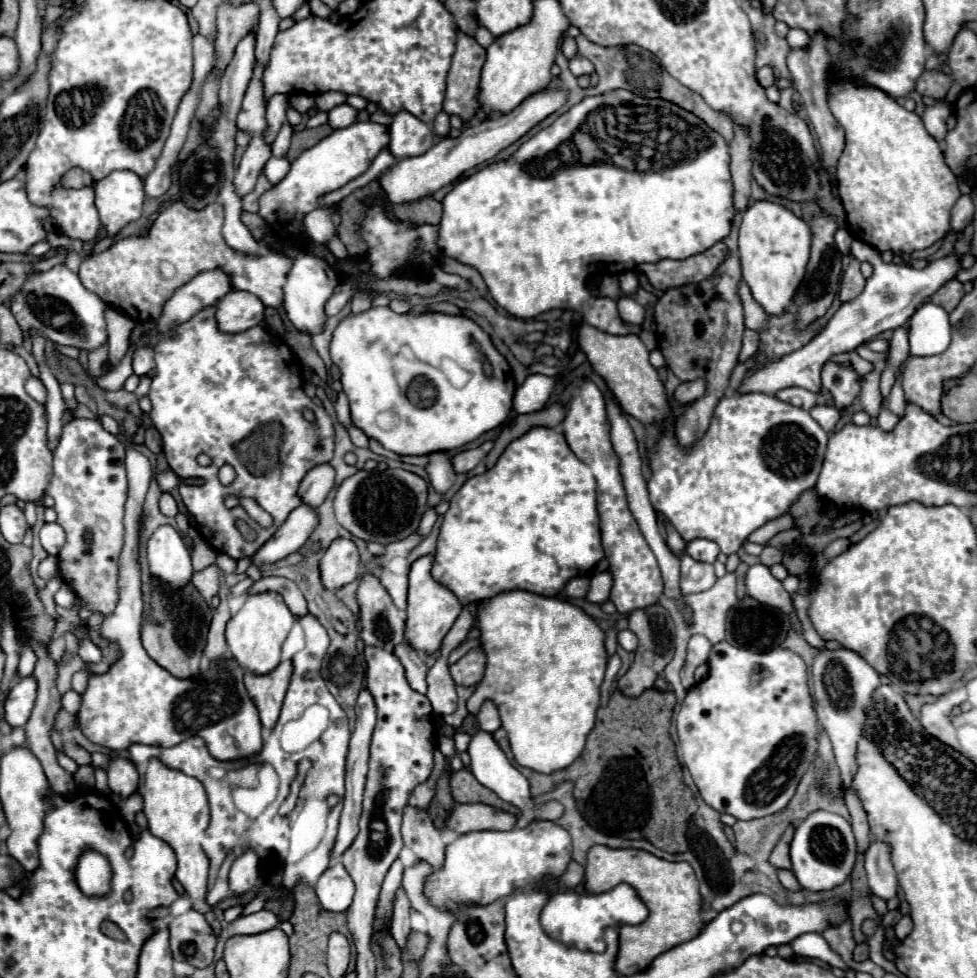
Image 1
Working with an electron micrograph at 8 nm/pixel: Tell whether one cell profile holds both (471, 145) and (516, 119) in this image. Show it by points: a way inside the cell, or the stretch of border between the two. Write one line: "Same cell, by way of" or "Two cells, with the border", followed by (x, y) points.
Same cell, by way of (498, 133)

